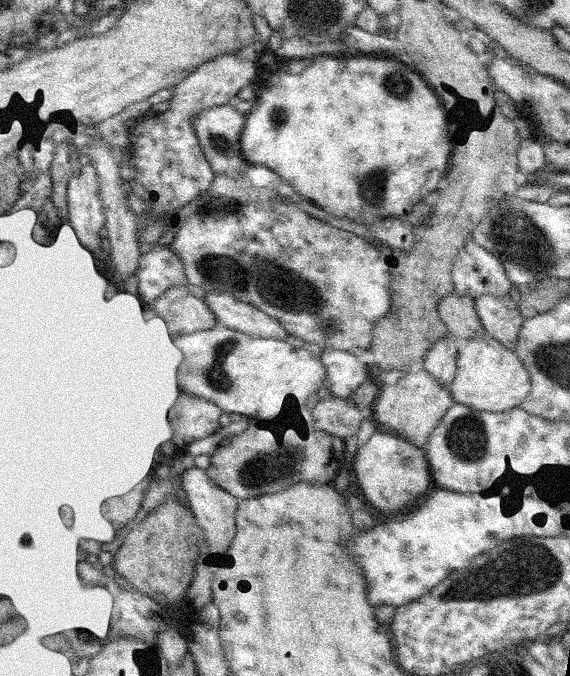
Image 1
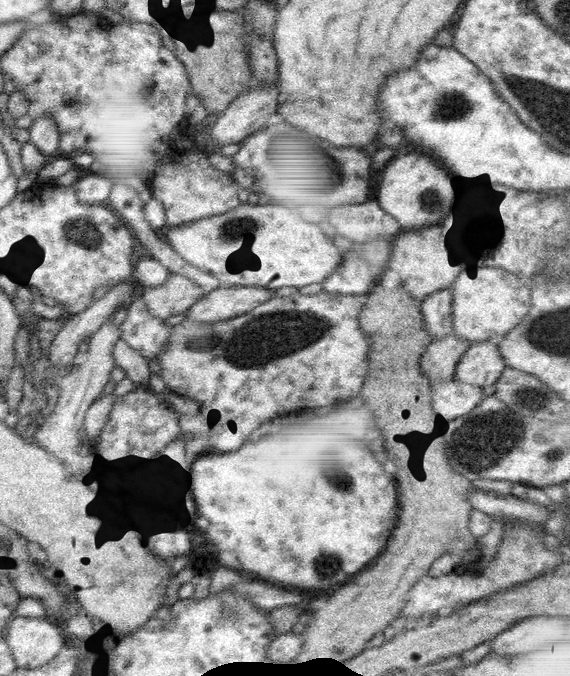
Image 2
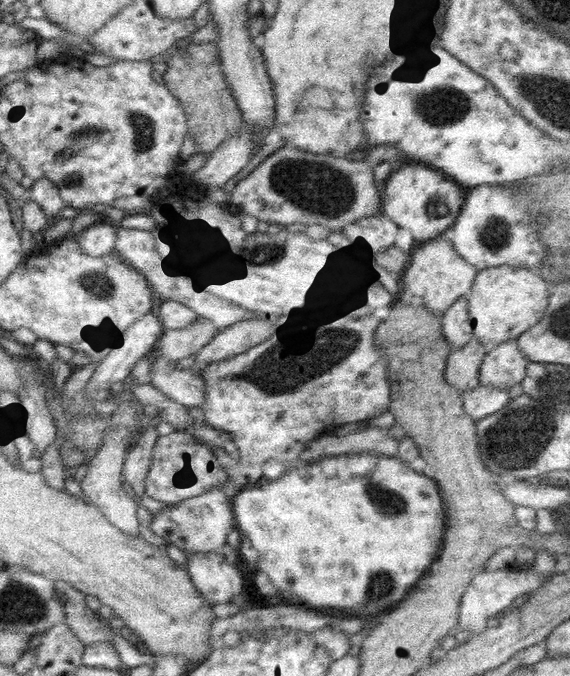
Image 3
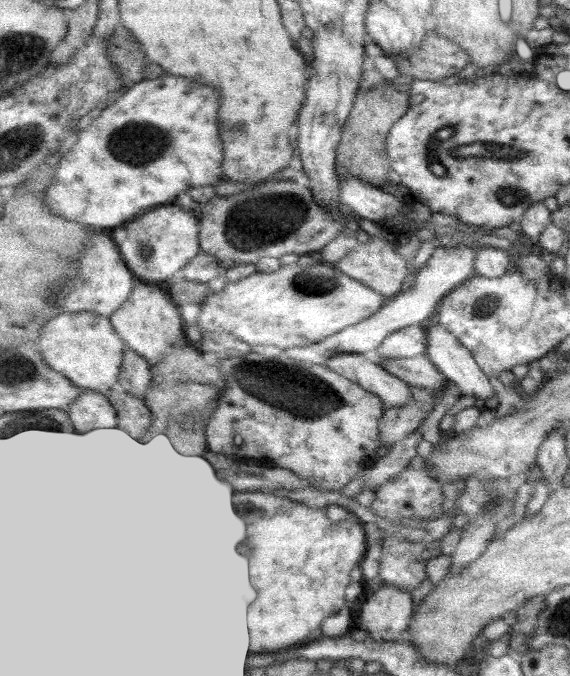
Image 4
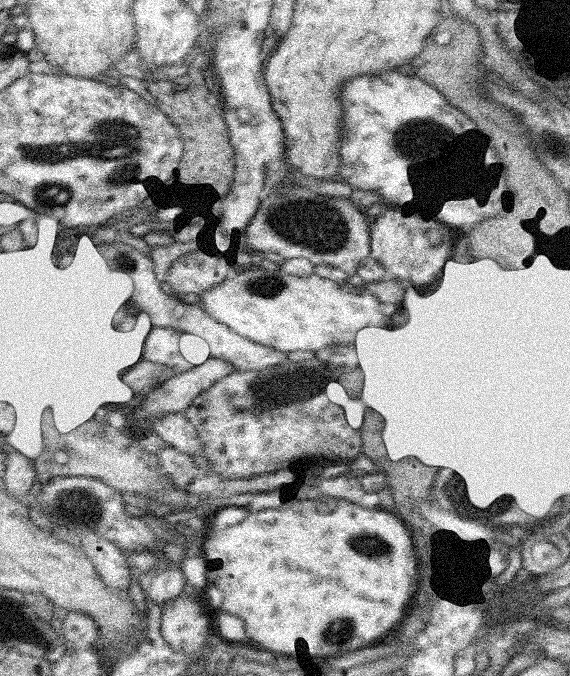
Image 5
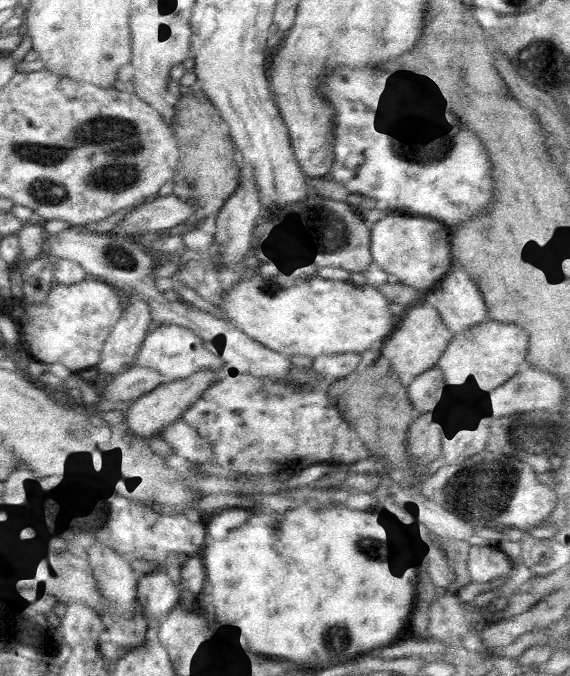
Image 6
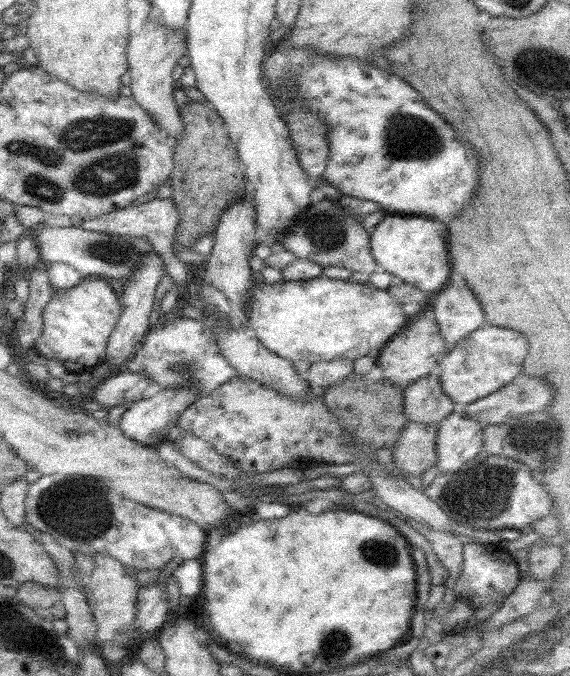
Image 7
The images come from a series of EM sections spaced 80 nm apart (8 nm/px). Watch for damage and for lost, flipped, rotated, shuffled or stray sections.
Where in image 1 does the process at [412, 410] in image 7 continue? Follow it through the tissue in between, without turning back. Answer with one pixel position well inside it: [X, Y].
[439, 361]

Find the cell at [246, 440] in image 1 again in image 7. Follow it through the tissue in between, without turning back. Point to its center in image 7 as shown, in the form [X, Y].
[325, 234]

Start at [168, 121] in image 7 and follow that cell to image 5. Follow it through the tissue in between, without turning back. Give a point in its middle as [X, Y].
[166, 30]

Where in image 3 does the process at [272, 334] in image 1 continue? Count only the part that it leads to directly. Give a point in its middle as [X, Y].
[236, 339]

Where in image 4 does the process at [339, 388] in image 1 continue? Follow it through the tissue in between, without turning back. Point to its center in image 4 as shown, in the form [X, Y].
[224, 346]

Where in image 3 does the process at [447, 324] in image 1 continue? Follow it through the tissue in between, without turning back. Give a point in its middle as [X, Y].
[460, 371]

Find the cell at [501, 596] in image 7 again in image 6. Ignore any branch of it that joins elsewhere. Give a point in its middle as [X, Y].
[485, 564]

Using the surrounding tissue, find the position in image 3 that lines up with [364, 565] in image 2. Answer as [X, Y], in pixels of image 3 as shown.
[418, 574]

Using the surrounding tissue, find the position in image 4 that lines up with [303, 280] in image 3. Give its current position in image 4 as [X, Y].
[282, 310]

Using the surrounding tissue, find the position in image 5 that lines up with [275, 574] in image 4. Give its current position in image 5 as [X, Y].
[294, 574]

